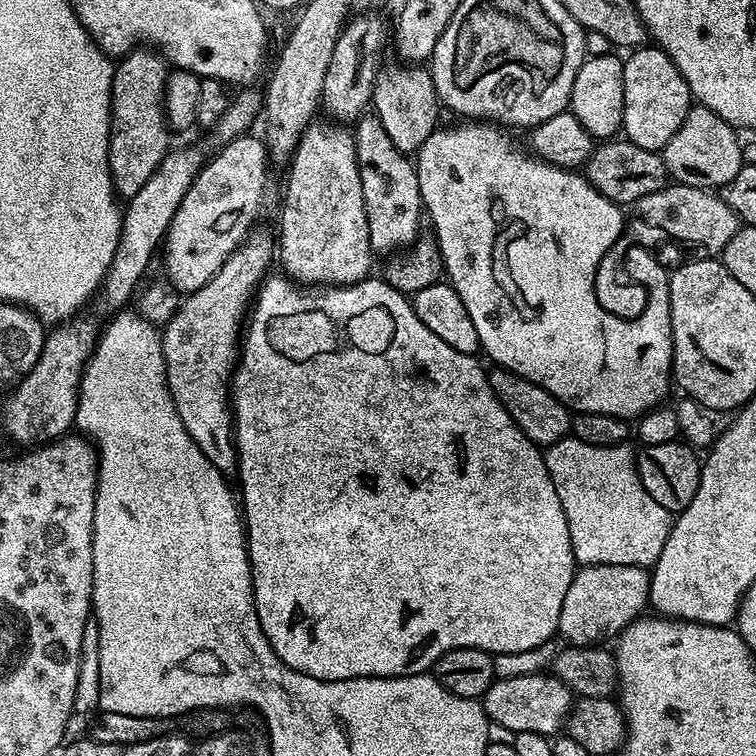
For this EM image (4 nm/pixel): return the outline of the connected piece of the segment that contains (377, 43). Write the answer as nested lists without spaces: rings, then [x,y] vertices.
[[[356,14],[345,23],[340,37],[334,42],[334,54],[330,54],[330,66],[326,66],[326,82],[322,82],[323,111],[328,111],[333,121],[348,126],[365,115],[372,102],[372,91],[382,71],[384,60],[384,20],[380,14]]]

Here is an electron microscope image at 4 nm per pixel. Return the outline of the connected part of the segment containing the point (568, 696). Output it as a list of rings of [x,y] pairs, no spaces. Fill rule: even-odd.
[[[535,672],[518,678],[493,680],[482,697],[484,713],[493,725],[505,728],[508,734],[529,732],[555,737],[565,727],[568,713],[572,711],[574,693],[554,674]]]

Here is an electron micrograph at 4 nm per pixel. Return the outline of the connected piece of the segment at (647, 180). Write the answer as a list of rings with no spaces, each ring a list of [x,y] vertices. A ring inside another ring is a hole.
[[[609,138],[597,143],[588,159],[586,175],[594,190],[621,206],[631,206],[638,198],[646,198],[646,194],[654,194],[654,190],[662,190],[670,182],[663,155],[642,150],[642,146],[634,146],[627,138]]]

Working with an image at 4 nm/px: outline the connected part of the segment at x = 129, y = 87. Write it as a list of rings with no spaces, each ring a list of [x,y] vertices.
[[[148,46],[137,47],[115,65],[112,73],[112,137],[110,138],[110,150],[108,151],[108,169],[112,174],[112,181],[116,187],[117,197],[130,198],[134,194],[138,194],[138,190],[142,190],[142,186],[146,186],[146,182],[150,182],[150,176],[162,166],[162,162],[168,156],[170,151],[170,145],[168,145],[170,127],[168,123],[168,114],[165,112],[165,88],[167,86],[169,75],[170,65],[168,61],[164,59],[159,51],[153,50]]]

